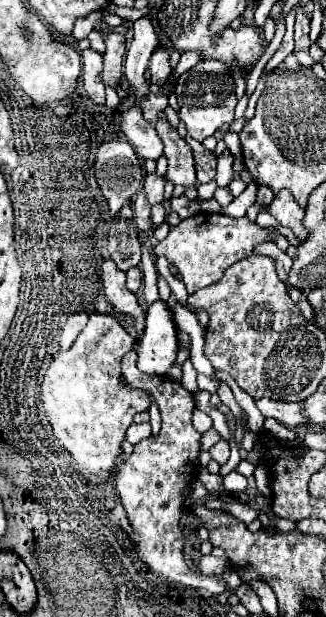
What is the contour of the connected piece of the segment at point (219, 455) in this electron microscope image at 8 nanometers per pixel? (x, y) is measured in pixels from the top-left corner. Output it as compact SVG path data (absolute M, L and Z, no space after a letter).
M221 438L220 441L209 450L209 454L211 454L211 458L213 458L215 462L220 466L223 466L230 456L230 446L223 438Z

